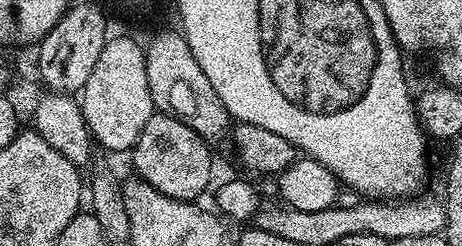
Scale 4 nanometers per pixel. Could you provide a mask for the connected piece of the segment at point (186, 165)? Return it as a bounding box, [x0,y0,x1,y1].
[131,114,213,201]

